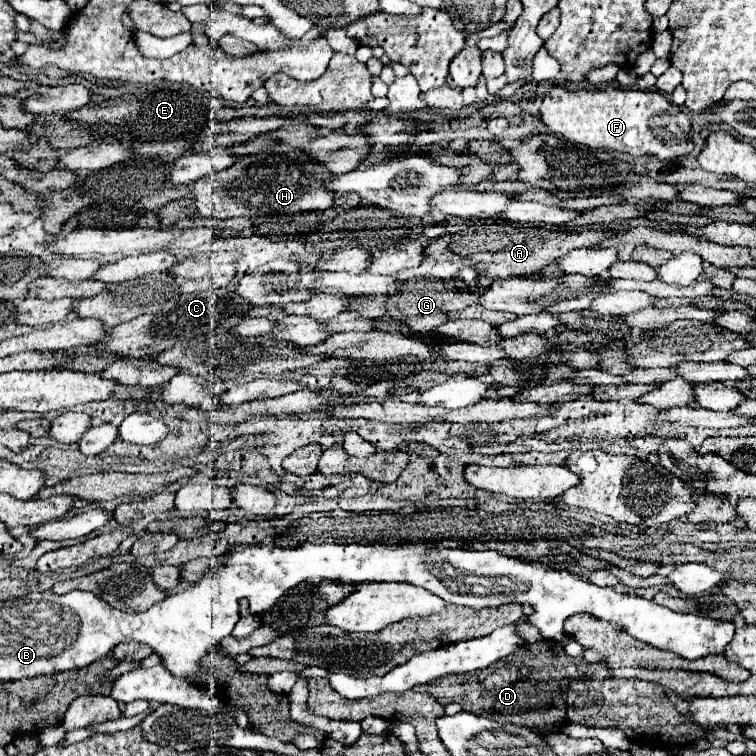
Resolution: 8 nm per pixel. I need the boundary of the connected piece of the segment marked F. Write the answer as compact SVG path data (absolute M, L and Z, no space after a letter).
M552 84L542 98L540 120L554 134L588 148L618 150L632 156L654 154L660 160L690 154L694 148L688 116L656 90L618 86L568 90L562 84Z

